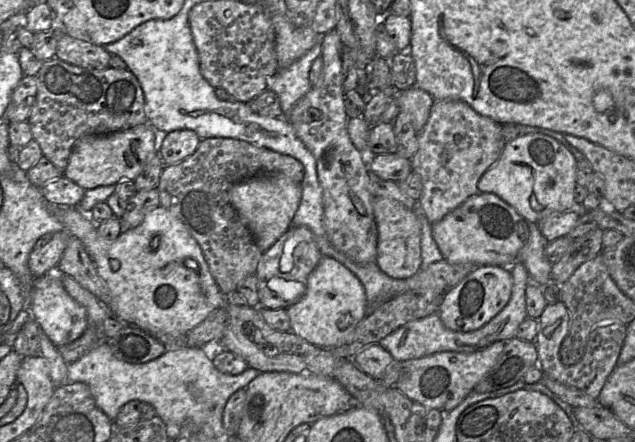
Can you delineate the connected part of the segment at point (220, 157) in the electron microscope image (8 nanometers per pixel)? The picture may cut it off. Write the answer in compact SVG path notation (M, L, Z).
M213 137L201 139L196 151L188 158L176 164L164 166L157 190L159 192L160 206L169 210L186 226L201 247L209 270L221 292L227 295L235 291L238 284L248 275L256 274L259 260L263 255L250 230L231 203L229 196L231 188L236 183L248 178L272 174L283 174L296 183L302 183L304 171L303 164L292 156L281 154L265 147L258 147L235 138Z

